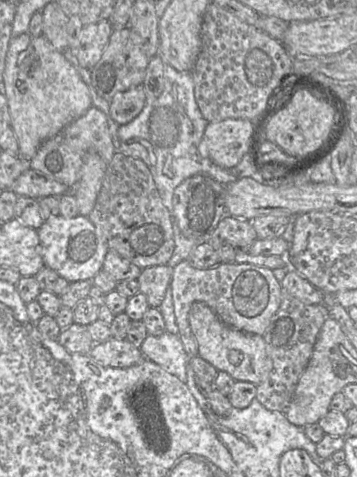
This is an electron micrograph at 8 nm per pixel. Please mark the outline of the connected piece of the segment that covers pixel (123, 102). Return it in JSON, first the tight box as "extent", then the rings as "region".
{"extent":[110,84,146,126],"region":[[[143,84],[118,92],[110,102],[110,116],[120,126],[132,121],[146,103]]]}

